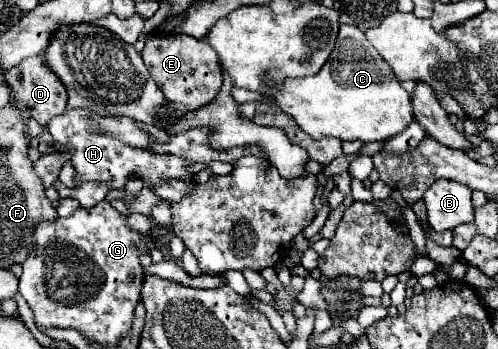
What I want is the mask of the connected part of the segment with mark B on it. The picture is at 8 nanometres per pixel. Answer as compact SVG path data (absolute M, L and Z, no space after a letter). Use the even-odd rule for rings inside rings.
M441 179L435 181L423 195L427 221L435 231L455 229L461 223L473 221L471 189L467 185Z

